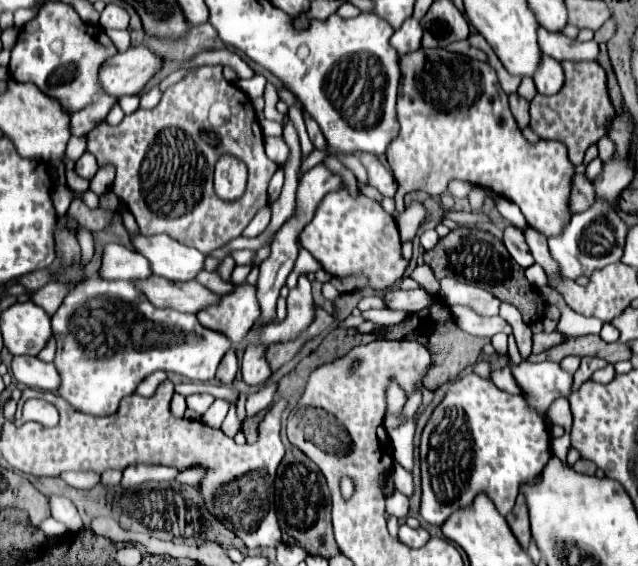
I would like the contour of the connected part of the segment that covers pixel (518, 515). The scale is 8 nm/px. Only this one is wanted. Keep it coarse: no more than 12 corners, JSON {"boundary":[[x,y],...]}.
{"boundary":[[522,492],[506,516],[520,546],[530,542],[530,518]]}

